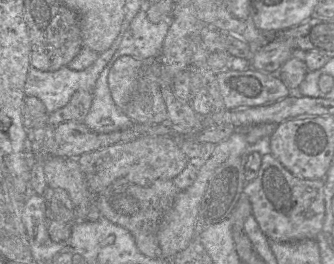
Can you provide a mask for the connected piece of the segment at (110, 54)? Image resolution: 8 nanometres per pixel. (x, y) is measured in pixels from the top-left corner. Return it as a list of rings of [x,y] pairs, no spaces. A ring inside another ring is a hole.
[[[119,34],[111,48],[99,54],[98,59],[82,71],[68,66],[52,72],[43,72],[31,67],[24,86],[26,97],[39,98],[49,114],[64,107],[79,91],[92,91],[103,70],[110,67],[119,57],[114,57],[122,36]]]

